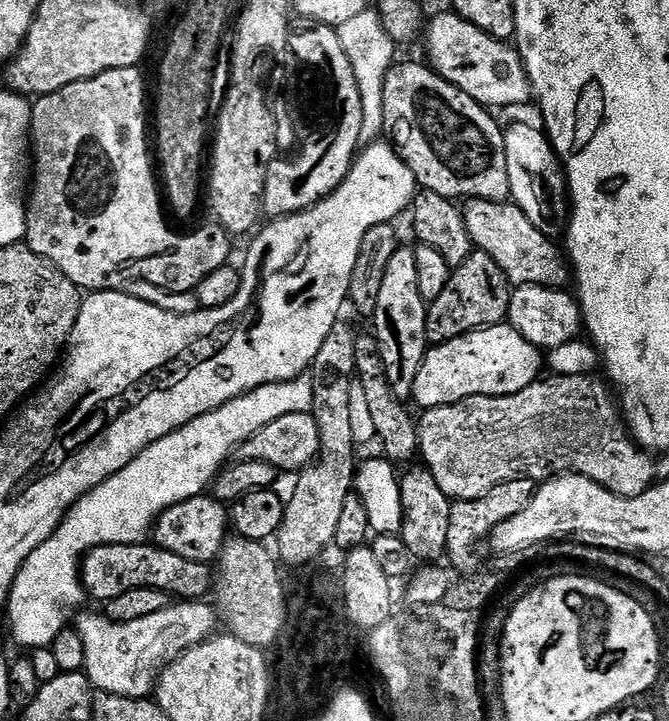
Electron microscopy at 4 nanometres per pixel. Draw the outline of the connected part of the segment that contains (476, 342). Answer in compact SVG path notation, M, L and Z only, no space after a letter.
M505 322L479 328L445 344L429 347L418 370L418 378L414 378L410 400L420 410L427 410L457 404L475 396L518 394L541 379L540 367L543 369L545 364L541 349L526 342L526 338L522 338L511 324Z

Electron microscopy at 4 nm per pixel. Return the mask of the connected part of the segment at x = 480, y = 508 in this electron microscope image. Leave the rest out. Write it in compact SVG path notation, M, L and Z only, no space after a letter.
M526 479L508 480L506 483L492 487L482 498L474 500L455 501L451 506L449 533L447 534L447 559L449 565L461 575L475 573L478 564L476 544L484 537L489 537L493 529L502 522L509 521L529 505L537 490L537 481Z

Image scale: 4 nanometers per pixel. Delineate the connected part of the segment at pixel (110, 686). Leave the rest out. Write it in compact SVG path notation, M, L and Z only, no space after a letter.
M176 602L158 610L158 614L138 618L138 622L114 622L99 611L83 612L79 613L81 616L74 623L74 629L81 636L82 645L85 646L83 671L93 689L139 700L151 697L156 691L156 682L165 668L173 664L182 653L209 639L217 631L216 620L218 624L217 609L208 602Z

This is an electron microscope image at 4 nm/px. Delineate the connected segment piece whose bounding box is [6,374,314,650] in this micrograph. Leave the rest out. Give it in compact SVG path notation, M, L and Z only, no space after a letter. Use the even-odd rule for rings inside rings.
M305 374L282 384L264 384L146 446L130 466L118 470L118 474L87 492L65 514L54 534L46 538L46 542L38 546L20 567L12 591L8 593L6 609L13 638L27 650L51 648L66 628L64 608L79 609L79 604L86 600L84 586L80 583L84 553L103 544L147 541L157 518L178 502L205 495L225 465L233 459L231 456L249 438L264 426L270 426L270 422L278 422L290 414L311 413L313 402L311 375Z

